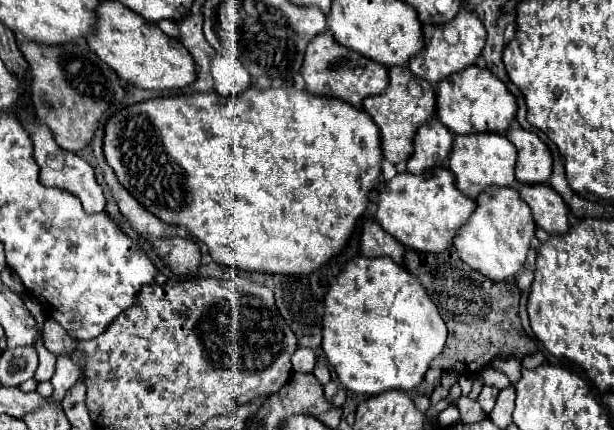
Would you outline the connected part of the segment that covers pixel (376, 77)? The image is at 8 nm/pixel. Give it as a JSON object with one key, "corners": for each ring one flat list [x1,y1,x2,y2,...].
{"corners":[[329,30,309,42,301,76,305,78,307,90,311,94,339,98,355,108,361,108,365,98,377,96,389,86,389,70,383,64,373,64,373,60,365,60,365,56,361,56,359,52,337,44,335,36]]}

